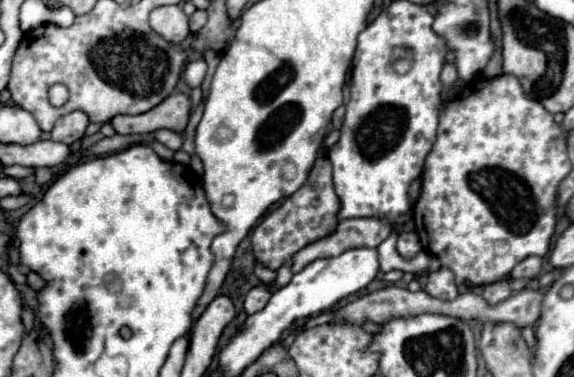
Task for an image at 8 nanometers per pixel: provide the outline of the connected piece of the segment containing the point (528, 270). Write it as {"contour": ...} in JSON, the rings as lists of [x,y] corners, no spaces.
{"contour":[[[529,256],[525,260],[521,260],[513,270],[511,270],[511,278],[537,278],[541,272],[543,260],[537,256]]]}

